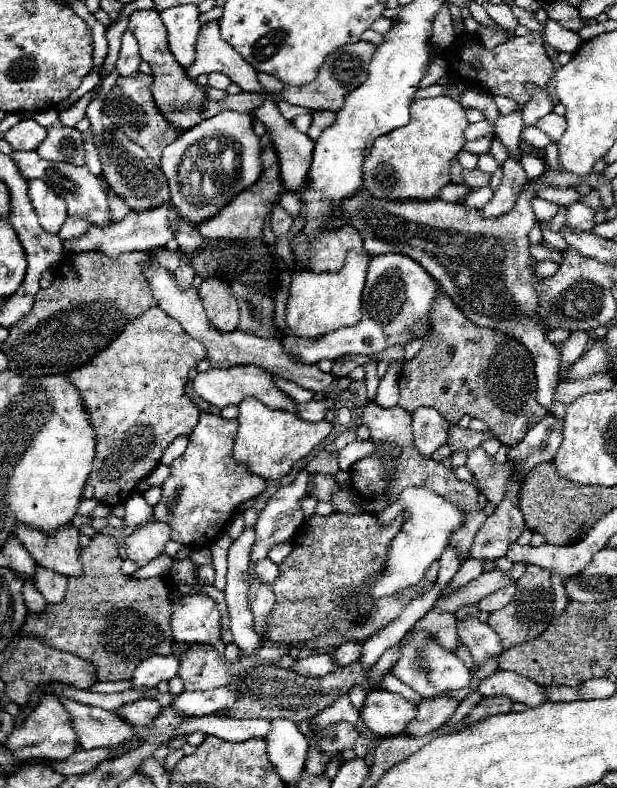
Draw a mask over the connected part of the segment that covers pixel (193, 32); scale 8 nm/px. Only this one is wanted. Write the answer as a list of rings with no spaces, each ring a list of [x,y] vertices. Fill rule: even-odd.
[[[181,4],[161,12],[161,20],[168,32],[168,42],[175,60],[189,68],[195,58],[195,43],[201,23],[197,20],[200,12],[195,4]]]

